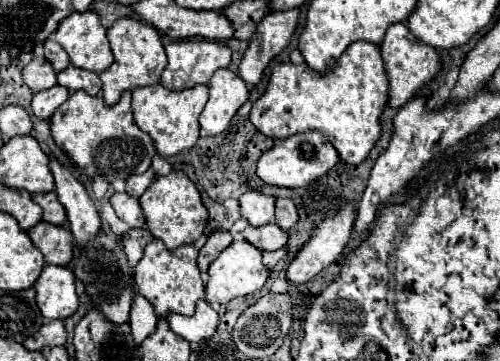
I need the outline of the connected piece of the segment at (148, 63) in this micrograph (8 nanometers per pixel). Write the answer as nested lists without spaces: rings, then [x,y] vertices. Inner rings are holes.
[[[122,16],[108,28],[108,40],[114,54],[114,62],[110,68],[106,68],[100,74],[100,80],[104,84],[104,102],[108,106],[116,104],[120,100],[120,94],[124,90],[134,90],[140,86],[150,86],[160,80],[160,74],[166,66],[166,52],[160,42],[160,34],[152,24],[146,24],[142,20]]]

